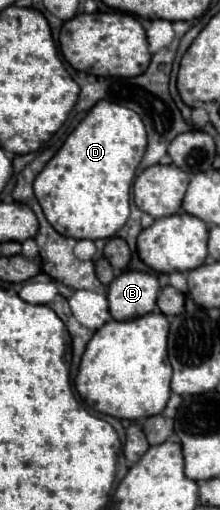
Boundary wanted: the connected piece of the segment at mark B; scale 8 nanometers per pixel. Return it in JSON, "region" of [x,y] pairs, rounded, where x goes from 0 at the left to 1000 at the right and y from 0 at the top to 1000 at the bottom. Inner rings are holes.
{"region":[[[568,531],[514,547],[486,571],[505,622],[532,629],[614,625],[705,606],[723,551],[686,535]]]}

